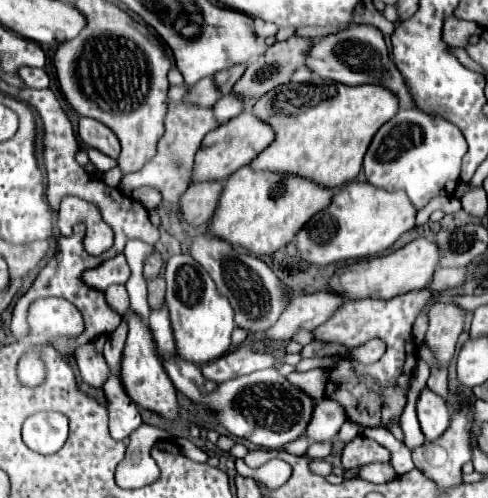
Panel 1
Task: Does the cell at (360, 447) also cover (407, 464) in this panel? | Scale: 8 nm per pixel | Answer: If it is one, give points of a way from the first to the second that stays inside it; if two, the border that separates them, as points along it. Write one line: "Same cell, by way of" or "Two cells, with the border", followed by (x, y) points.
Two cells, with the border (363, 435), (364, 437), (382, 443), (382, 445), (385, 446), (385, 448), (388, 448), (390, 450), (390, 463)

